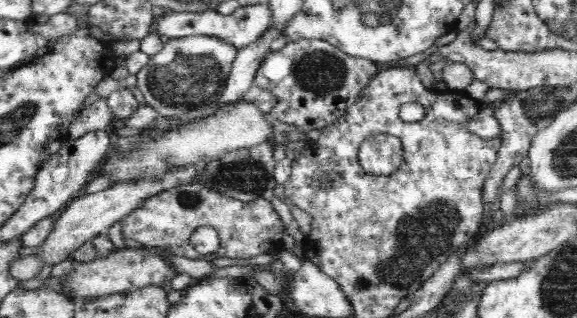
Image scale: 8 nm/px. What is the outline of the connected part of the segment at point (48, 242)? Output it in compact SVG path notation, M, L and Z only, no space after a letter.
M189 165L185 169L169 169L169 173L163 179L139 179L135 183L119 183L119 185L108 187L86 196L75 197L67 207L65 207L57 216L54 216L54 222L51 228L52 232L35 249L35 255L43 261L44 265L55 265L71 257L74 251L77 251L84 243L106 232L109 226L117 223L123 216L126 216L132 209L135 209L143 200L150 195L159 193L164 189L177 186L178 180L191 181L194 176L194 165Z

